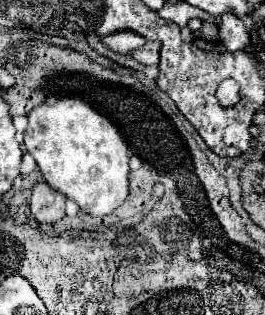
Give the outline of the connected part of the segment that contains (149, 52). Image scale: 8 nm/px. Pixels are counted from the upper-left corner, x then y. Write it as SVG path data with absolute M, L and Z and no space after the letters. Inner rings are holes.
M146 42L146 46L134 50L132 56L138 62L146 64L146 66L158 66L158 62L160 62L160 46L162 46L160 42Z

